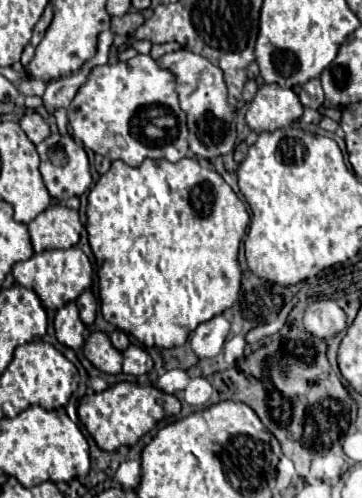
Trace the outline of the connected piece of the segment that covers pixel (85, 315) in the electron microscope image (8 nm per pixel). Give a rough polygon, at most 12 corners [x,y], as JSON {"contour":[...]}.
{"contour":[[84,291],[78,301],[80,319],[92,325],[98,303],[90,291]]}

